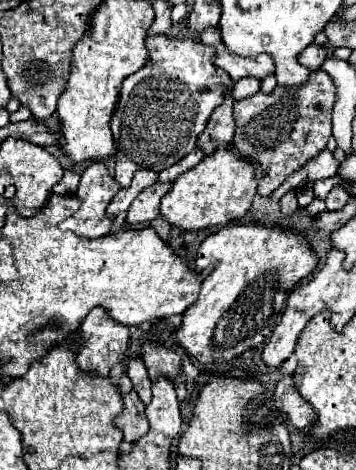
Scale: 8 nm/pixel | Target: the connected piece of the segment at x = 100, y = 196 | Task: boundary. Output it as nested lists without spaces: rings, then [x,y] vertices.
[[[91,163],[83,175],[77,189],[77,197],[83,201],[81,209],[65,219],[59,227],[69,229],[79,237],[97,239],[109,235],[113,225],[113,215],[105,215],[105,207],[111,203],[111,197],[119,191],[115,179],[103,163]]]

